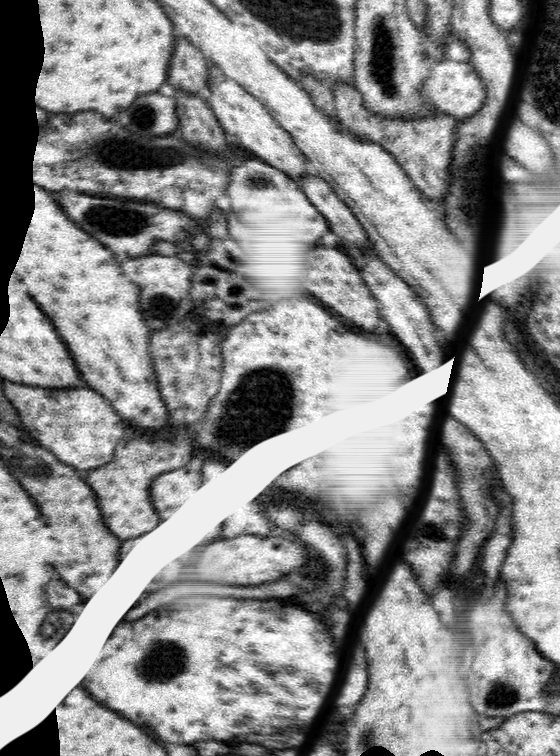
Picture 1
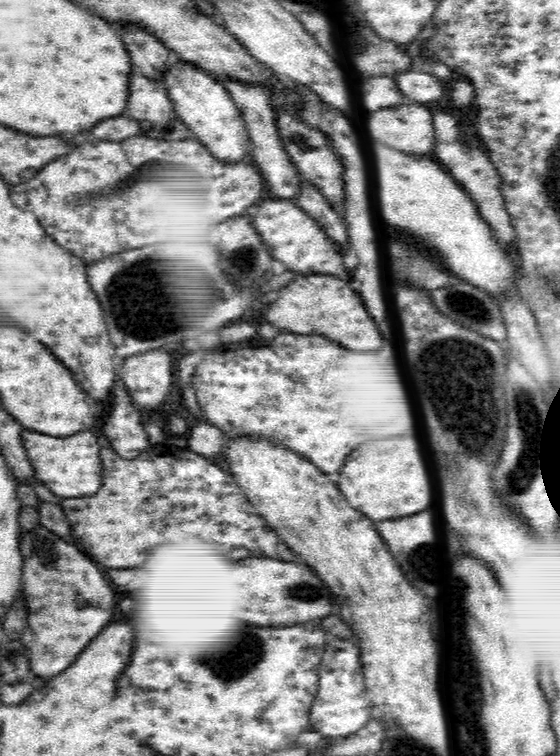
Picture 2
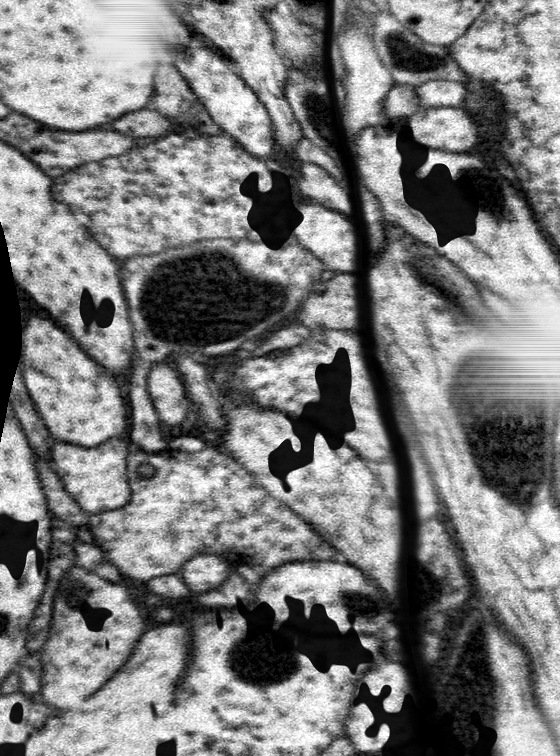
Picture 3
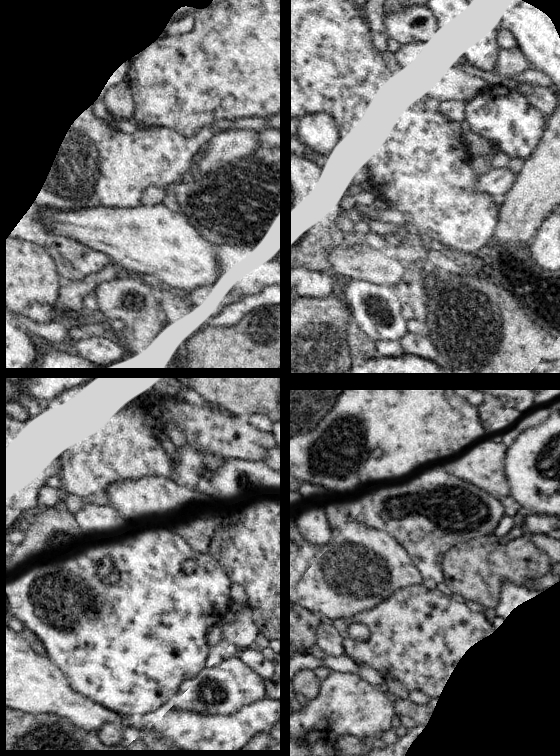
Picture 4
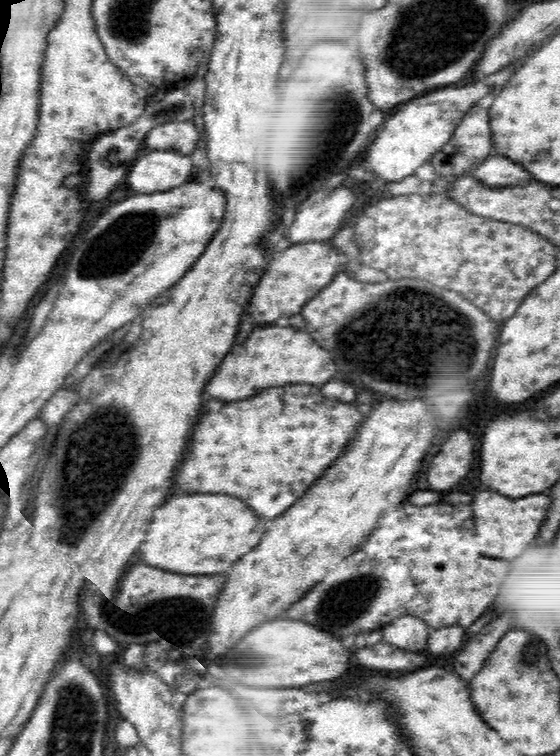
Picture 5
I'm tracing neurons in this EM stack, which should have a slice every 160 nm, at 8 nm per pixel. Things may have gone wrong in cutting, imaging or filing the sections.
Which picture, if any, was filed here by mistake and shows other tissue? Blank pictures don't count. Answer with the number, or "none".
4

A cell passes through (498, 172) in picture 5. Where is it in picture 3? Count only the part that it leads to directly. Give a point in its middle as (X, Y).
(146, 123)

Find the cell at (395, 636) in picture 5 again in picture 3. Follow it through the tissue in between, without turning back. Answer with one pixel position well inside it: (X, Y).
(207, 572)

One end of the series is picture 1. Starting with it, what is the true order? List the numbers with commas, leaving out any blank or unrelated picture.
1, 2, 3, 5

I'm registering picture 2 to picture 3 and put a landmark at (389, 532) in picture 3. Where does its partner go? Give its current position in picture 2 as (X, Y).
(352, 526)

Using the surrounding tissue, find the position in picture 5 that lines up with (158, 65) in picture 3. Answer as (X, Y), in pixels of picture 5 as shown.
(480, 127)

